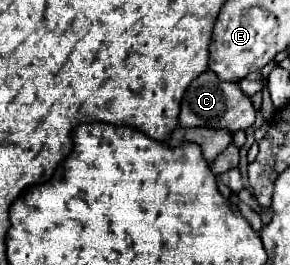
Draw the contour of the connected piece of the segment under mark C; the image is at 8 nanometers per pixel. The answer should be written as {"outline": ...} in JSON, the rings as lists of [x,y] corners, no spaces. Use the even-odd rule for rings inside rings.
{"outline":[[[204,71],[196,77],[184,93],[182,111],[180,111],[180,127],[210,127],[210,129],[226,129],[230,133],[246,131],[256,119],[256,109],[252,107],[250,97],[246,97],[236,83],[220,81],[212,71]]]}

